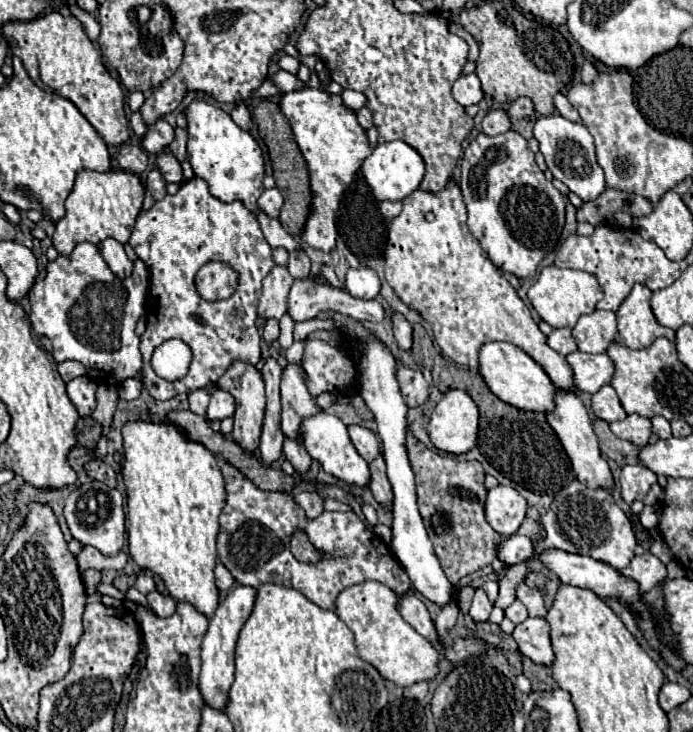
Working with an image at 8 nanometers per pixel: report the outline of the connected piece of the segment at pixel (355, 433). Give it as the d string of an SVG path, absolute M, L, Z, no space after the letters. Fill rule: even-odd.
M349 425L347 429L349 429L349 437L351 437L357 453L359 453L365 461L373 461L373 459L379 455L379 451L381 451L377 435L375 435L373 431L361 427L361 425Z

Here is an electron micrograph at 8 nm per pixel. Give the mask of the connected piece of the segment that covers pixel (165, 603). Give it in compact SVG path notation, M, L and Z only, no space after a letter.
M155 591L155 593L147 595L147 601L149 601L149 605L157 617L169 617L175 613L175 601L167 595L161 595Z

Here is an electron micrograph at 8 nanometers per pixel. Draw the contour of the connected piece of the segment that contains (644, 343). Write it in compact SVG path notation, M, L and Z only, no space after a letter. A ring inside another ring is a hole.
M635 285L617 311L619 343L623 343L629 349L645 349L657 337L667 337L669 341L675 339L673 329L657 323L649 299L651 291L645 285Z

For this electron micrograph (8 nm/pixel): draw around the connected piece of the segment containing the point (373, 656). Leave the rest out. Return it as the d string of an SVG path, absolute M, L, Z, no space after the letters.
M363 581L343 589L337 597L335 613L353 631L359 657L371 663L385 679L399 687L409 687L417 681L431 681L437 675L437 651L421 637L397 611L397 593L377 581Z

